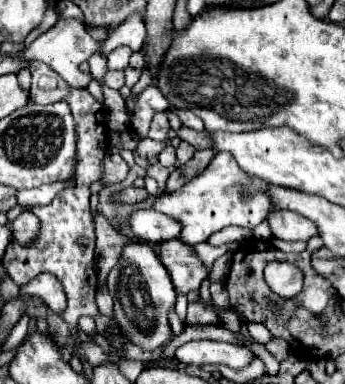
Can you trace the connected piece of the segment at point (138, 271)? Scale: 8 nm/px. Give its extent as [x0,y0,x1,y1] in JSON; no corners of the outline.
[108,238,176,350]

